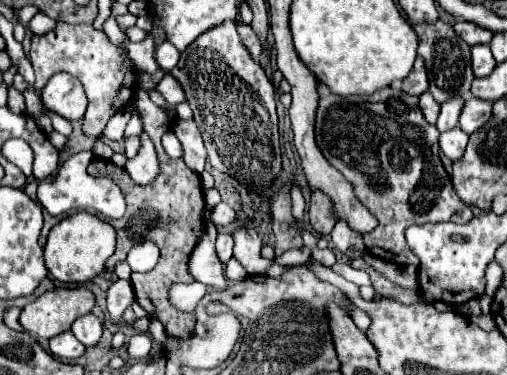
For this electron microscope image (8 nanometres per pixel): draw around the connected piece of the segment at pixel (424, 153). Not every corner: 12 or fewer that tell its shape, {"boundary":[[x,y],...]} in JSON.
{"boundary":[[318,83],[316,143],[378,217],[366,249],[468,223],[418,97]]}

